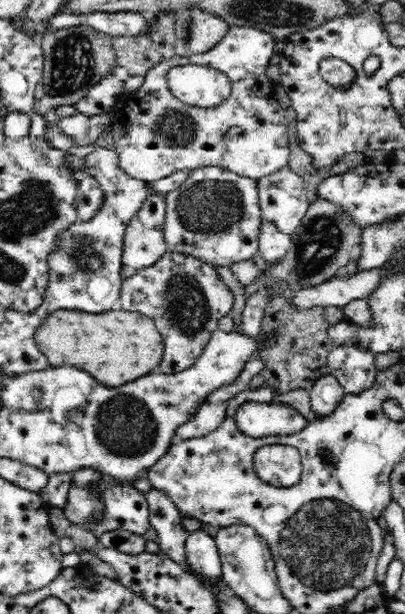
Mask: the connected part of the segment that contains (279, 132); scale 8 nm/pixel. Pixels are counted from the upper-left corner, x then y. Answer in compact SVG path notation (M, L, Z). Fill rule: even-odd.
M229 27L228 32L218 41L218 44L214 45L214 48L207 49L201 53L194 53L189 57L181 57L180 55L174 55L167 57L166 60L155 64L150 70L144 75L144 82L142 86L134 94L128 95L125 97L124 103L125 108L119 110L118 115L115 117L114 122L111 124L111 129L109 132L110 137L114 141L114 151L118 154L118 167L122 169L127 176L132 178L138 178L138 180L143 180L145 182L154 182L155 180L166 178L166 176L171 176L174 172L177 171L192 171L196 168L201 167L210 167L216 166L219 168L227 169L228 171L234 173L234 175L242 176L245 178L253 179L258 181L259 179L265 178L269 175L274 175L274 172L282 170L282 168L288 167L288 159L290 159L290 150L288 142L288 133L286 124L286 116L284 116L283 108L280 107L278 101L276 101L275 88L276 84L273 83L268 76L266 75L266 68L270 65L270 57L274 54L274 44L276 38L270 33L258 30L257 28L248 28L248 27ZM185 64L201 64L201 65L210 65L220 72L224 72L228 78L232 81L231 93L215 107L190 107L188 105L183 105L180 99L170 93L168 88L168 83L166 80L166 73L170 68L176 65L185 65ZM234 126L242 128L241 135L234 135L233 137L227 137L226 132Z

